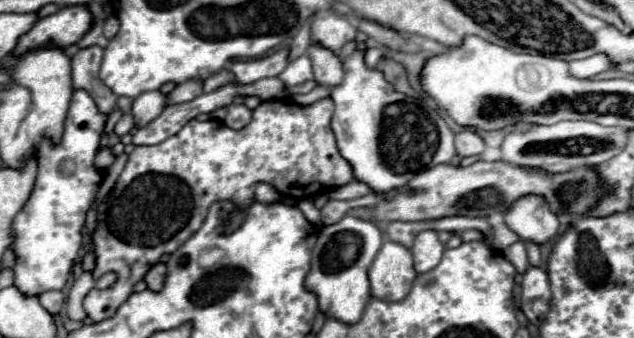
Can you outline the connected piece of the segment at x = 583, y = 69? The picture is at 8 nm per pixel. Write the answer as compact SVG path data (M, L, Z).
M592 55L588 59L572 61L570 63L570 75L572 77L592 77L598 73L604 73L612 67L612 61L608 61L604 55Z

